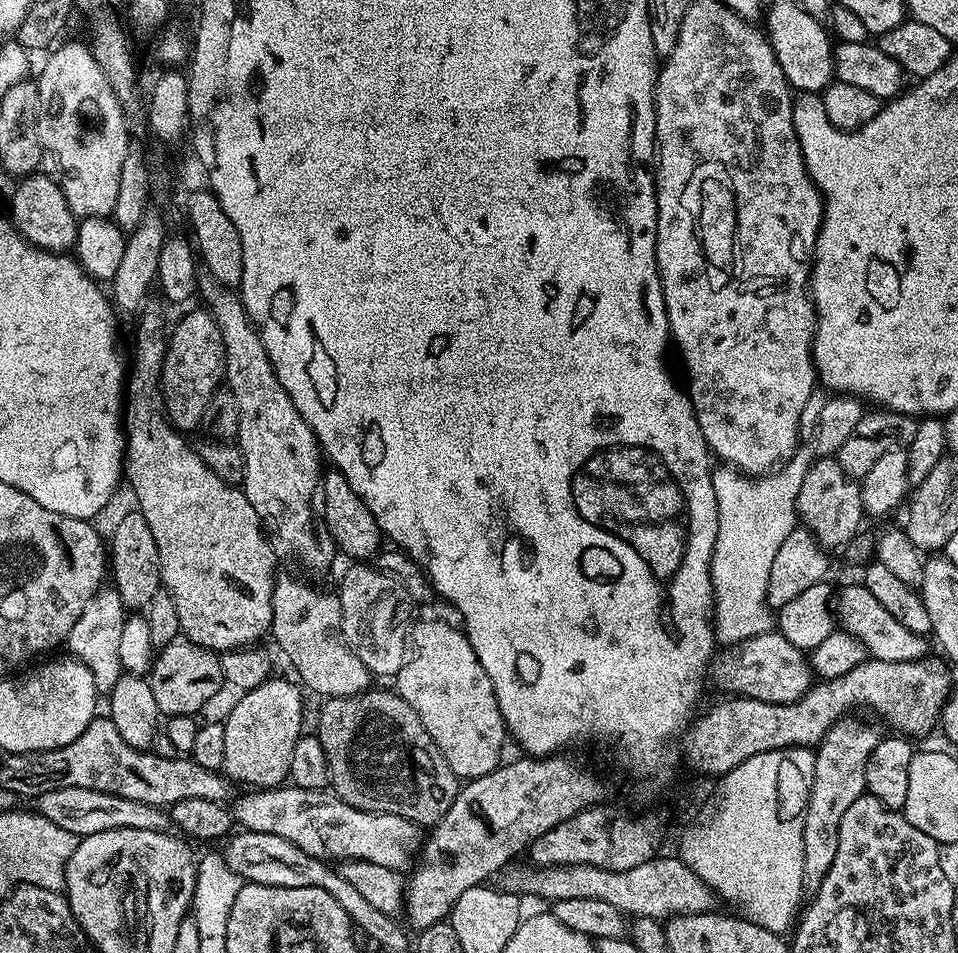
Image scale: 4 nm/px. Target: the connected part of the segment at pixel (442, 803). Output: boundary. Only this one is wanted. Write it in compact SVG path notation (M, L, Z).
M373 686L352 697L325 699L321 704L324 705L320 708L314 734L322 742L322 750L326 750L331 791L341 800L358 810L398 814L413 820L417 826L436 825L450 810L450 806L454 806L454 798L460 793L462 781L454 774L454 770L450 770L446 758L430 734L426 734L422 718L414 714L414 710L401 698L399 692L387 692L384 688Z

